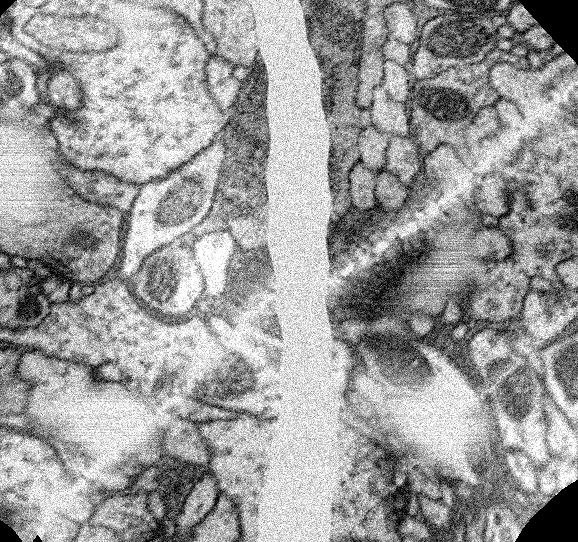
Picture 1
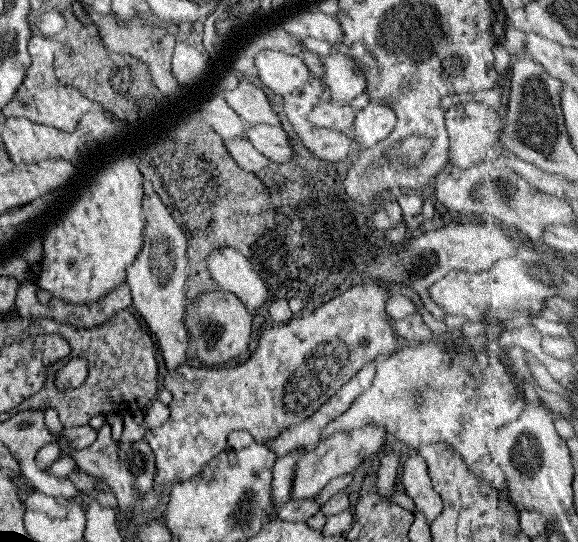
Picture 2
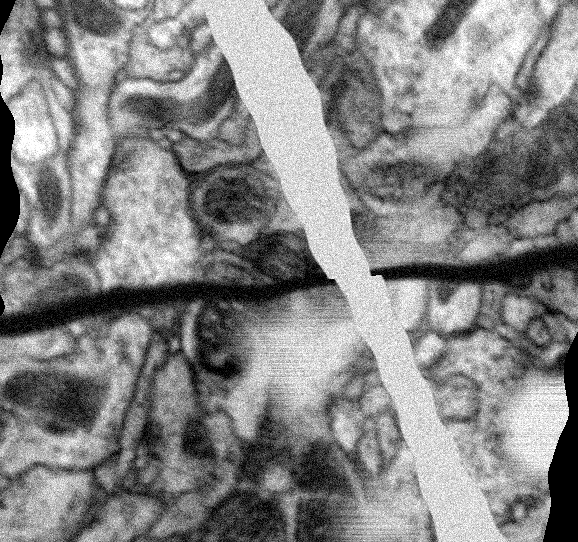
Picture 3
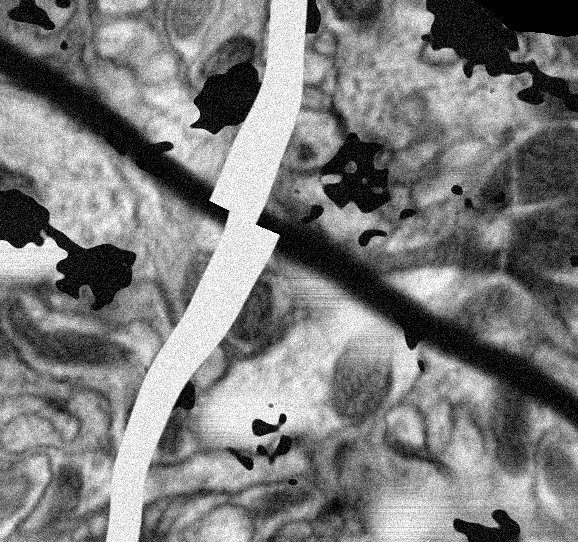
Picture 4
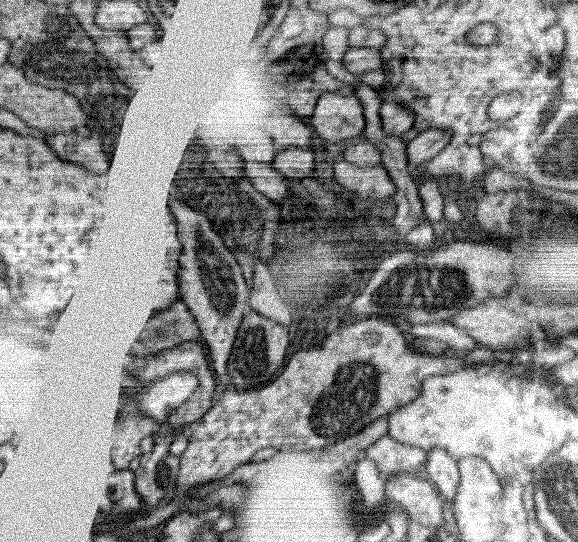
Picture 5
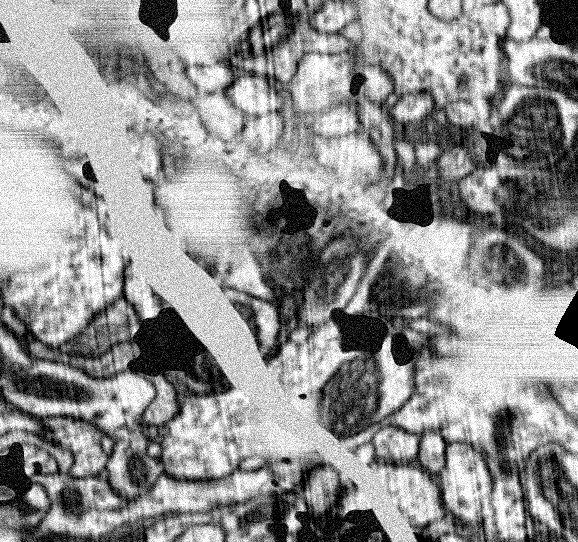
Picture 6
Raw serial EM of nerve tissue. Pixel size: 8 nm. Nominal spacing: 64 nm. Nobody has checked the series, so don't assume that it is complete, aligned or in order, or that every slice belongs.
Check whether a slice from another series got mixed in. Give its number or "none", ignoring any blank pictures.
none

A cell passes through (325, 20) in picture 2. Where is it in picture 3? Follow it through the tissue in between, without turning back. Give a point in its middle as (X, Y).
(516, 312)

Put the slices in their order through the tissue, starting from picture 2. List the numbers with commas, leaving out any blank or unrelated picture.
2, 1, 5, 6, 4, 3

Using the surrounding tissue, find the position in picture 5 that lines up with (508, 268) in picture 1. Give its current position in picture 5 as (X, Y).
(452, 150)

